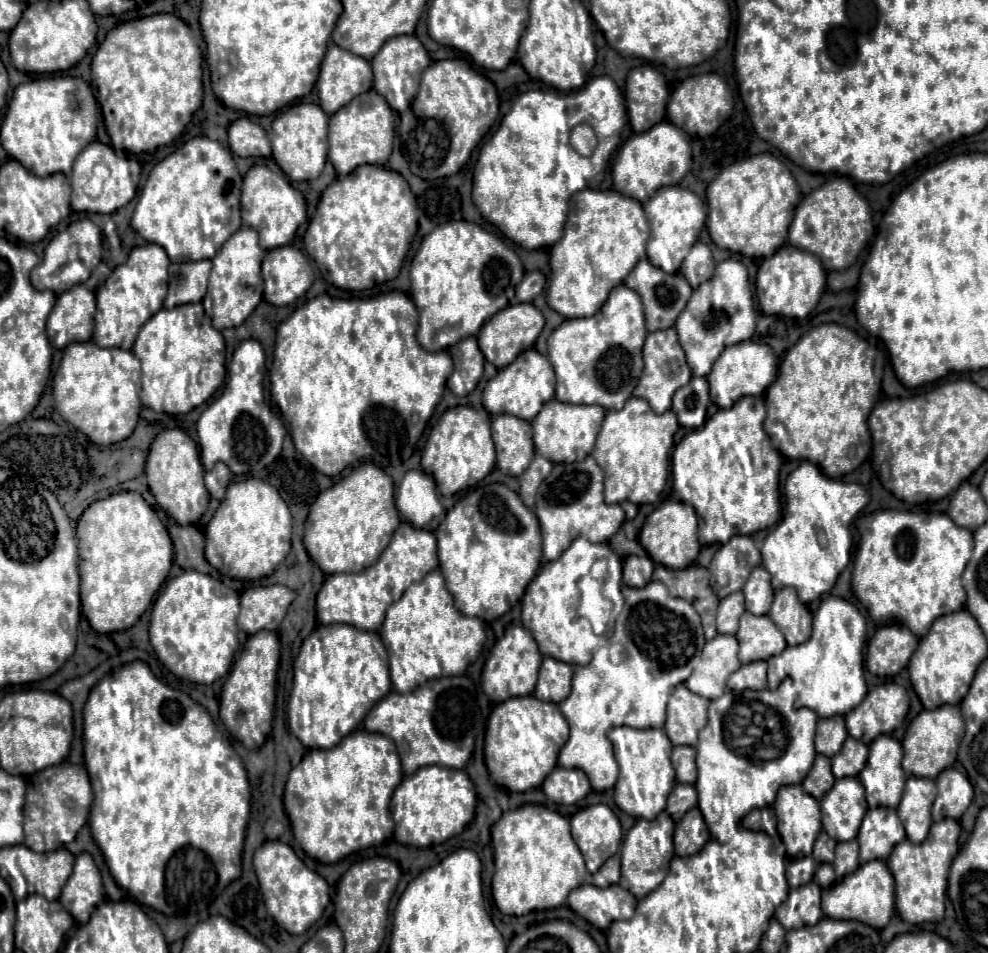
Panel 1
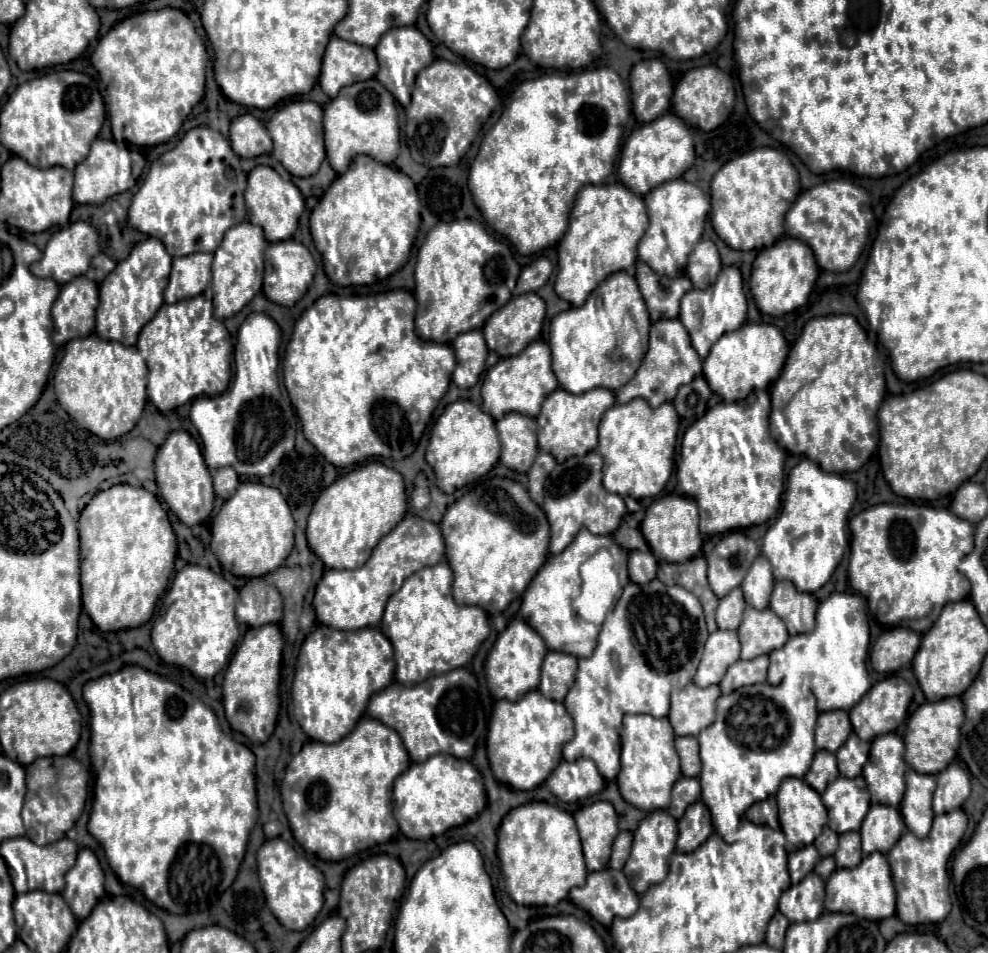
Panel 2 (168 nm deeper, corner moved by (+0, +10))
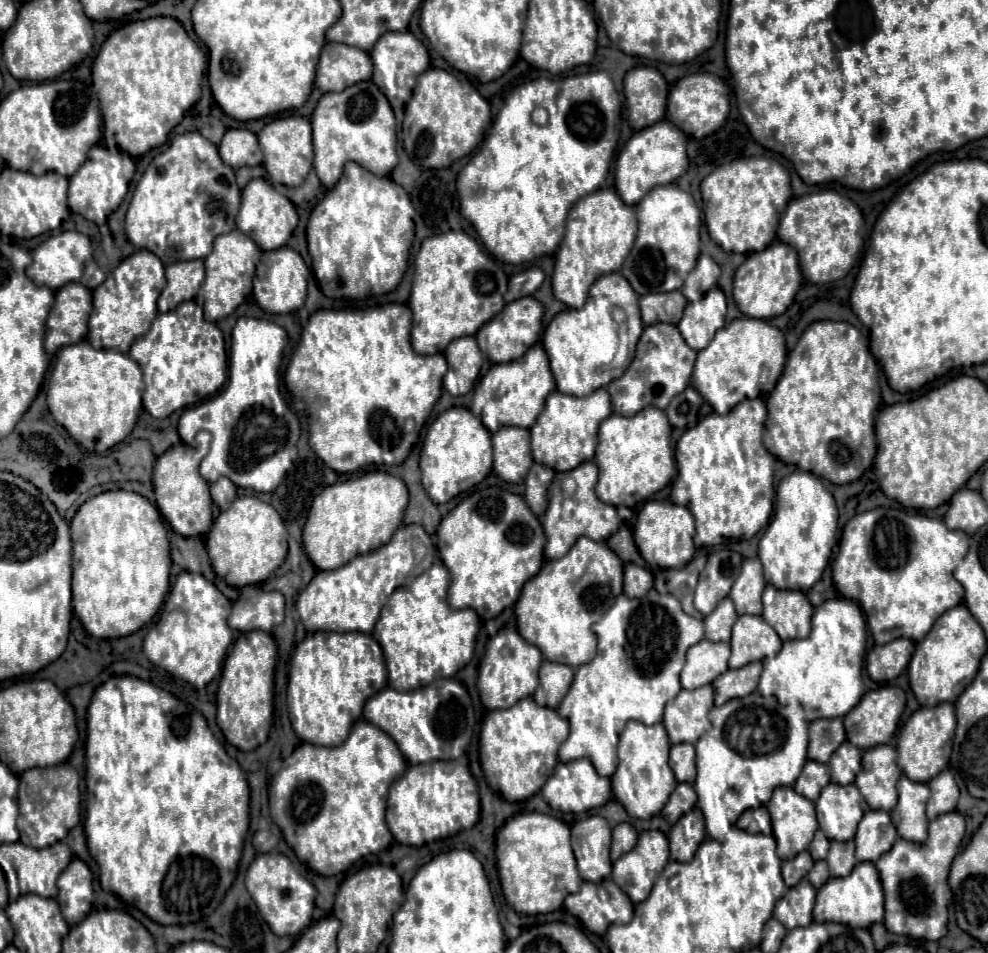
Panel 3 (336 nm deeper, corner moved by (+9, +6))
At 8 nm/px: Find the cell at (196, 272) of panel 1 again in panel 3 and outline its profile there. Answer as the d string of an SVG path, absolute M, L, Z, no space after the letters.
M188 260L166 266L166 288L158 298L158 312L174 310L180 302L192 300L204 282L204 262Z

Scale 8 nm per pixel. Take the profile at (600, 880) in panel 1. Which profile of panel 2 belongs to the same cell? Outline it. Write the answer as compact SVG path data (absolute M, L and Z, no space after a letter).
M619 832L619 836L613 842L613 852L611 852L609 868L621 870L621 866L625 864L625 858L629 858L631 842L633 842L633 834L631 832Z

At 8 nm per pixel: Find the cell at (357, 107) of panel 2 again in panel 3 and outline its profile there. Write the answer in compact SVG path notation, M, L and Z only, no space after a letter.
M358 82L344 92L324 94L316 104L310 122L314 170L328 190L340 180L346 162L356 162L376 176L390 176L390 172L398 166L396 118L390 102L374 82Z

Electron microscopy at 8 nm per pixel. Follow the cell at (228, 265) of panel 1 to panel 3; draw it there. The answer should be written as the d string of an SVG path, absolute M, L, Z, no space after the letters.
M232 230L230 234L222 234L220 238L216 238L214 250L204 260L206 280L195 298L197 304L202 304L204 318L208 318L210 322L218 322L232 314L244 302L244 298L252 294L252 278L260 254L262 250L246 234L240 234L240 230Z

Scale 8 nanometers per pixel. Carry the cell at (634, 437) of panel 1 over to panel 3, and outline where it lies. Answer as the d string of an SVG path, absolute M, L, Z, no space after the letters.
M646 406L634 416L612 414L600 424L598 448L594 462L598 466L596 494L610 506L628 506L644 502L654 492L662 490L676 474L674 452L670 446L672 426L666 414L654 406Z

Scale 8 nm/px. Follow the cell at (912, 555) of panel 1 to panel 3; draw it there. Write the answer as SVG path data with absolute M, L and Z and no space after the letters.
M874 508L850 518L839 539L838 556L832 564L832 580L836 590L862 606L868 614L868 630L876 644L888 644L896 638L910 638L920 642L932 628L932 622L944 610L956 606L964 598L964 588L954 578L954 570L962 558L966 558L972 536L960 530L948 530L942 520L922 514L908 514L894 508Z

